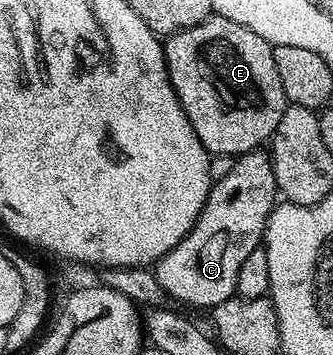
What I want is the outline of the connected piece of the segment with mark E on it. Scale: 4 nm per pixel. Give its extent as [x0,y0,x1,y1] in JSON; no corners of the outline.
[164,16,288,156]

